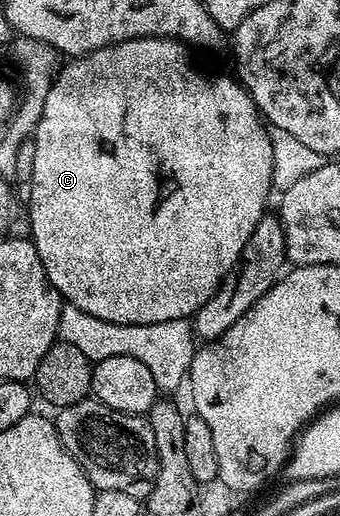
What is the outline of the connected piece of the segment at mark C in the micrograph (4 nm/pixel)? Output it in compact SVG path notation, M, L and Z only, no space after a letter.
M130 38L124 42L115 42L112 46L106 46L100 50L94 50L88 54L83 54L79 58L70 59L66 64L60 65L59 72L55 78L50 79L51 87L49 94L45 98L45 108L41 114L40 123L33 135L35 151L33 152L33 176L29 183L31 189L31 231L29 237L31 243L37 248L37 256L41 256L41 264L53 284L53 288L59 293L64 303L71 303L81 308L82 312L87 312L90 316L95 316L98 320L111 321L113 324L159 324L162 321L190 319L196 312L204 306L213 296L213 292L223 283L224 278L234 271L239 264L239 257L249 240L253 236L253 228L268 213L267 197L273 194L273 144L270 143L270 132L265 125L265 119L255 106L255 101L249 96L249 92L242 82L231 78L227 74L206 74L201 67L195 63L192 47L186 42L181 42L177 38Z

